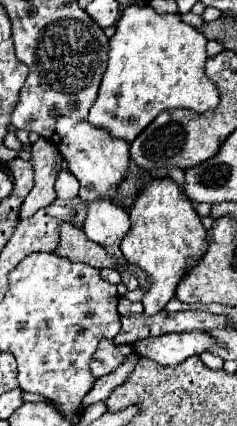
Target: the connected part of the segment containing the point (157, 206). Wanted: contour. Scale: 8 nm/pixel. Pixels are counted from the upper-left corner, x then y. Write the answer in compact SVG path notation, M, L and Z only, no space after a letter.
M155 179L143 185L137 199L129 207L131 229L121 241L121 251L127 261L139 265L151 279L151 287L143 297L145 315L159 313L169 299L173 299L175 289L183 273L205 253L207 231L195 211L195 205L183 197L179 183L173 179Z

